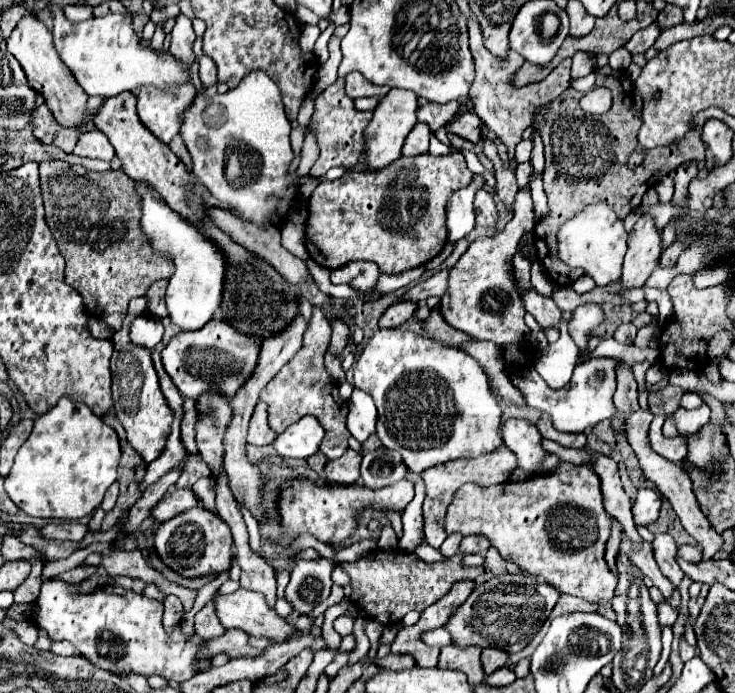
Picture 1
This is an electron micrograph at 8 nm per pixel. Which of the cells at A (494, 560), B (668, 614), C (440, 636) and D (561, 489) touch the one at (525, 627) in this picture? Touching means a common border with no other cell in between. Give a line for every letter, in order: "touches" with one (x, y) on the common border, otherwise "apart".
A: touches (510, 573)
B: apart
C: touches (449, 634)
D: touches (547, 583)

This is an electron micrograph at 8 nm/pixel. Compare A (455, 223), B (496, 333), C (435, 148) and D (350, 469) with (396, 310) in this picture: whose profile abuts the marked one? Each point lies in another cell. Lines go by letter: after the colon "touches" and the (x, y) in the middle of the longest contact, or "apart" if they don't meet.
A: apart
B: apart
C: apart
D: apart

